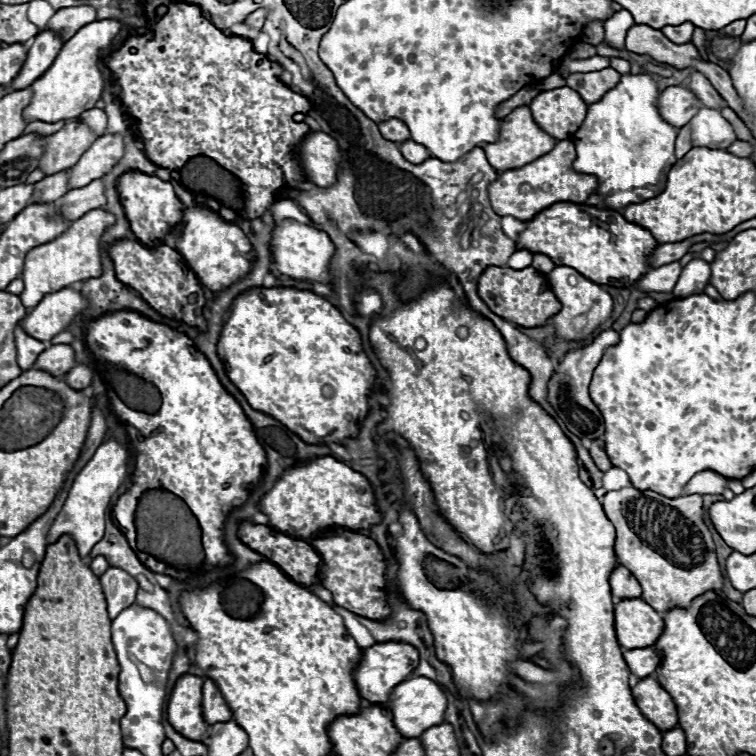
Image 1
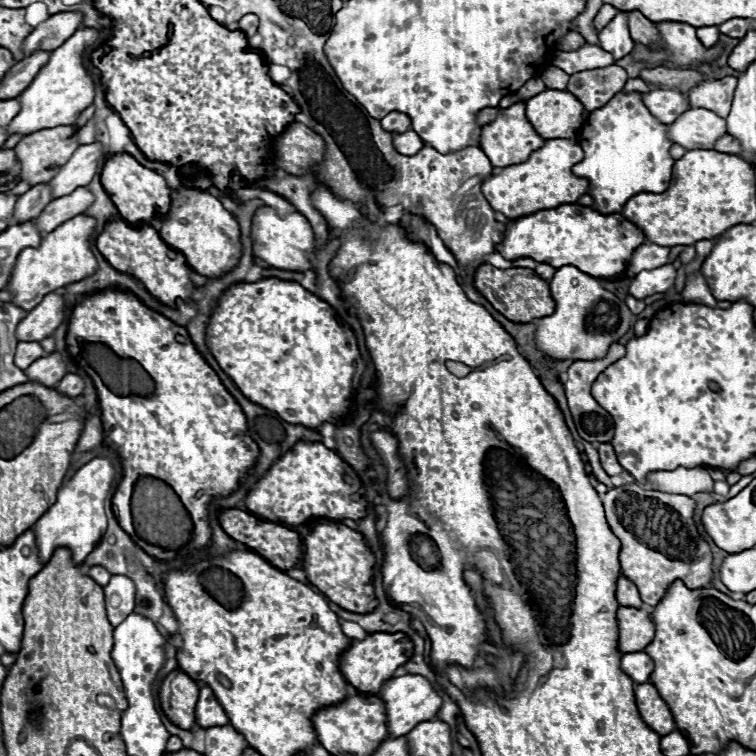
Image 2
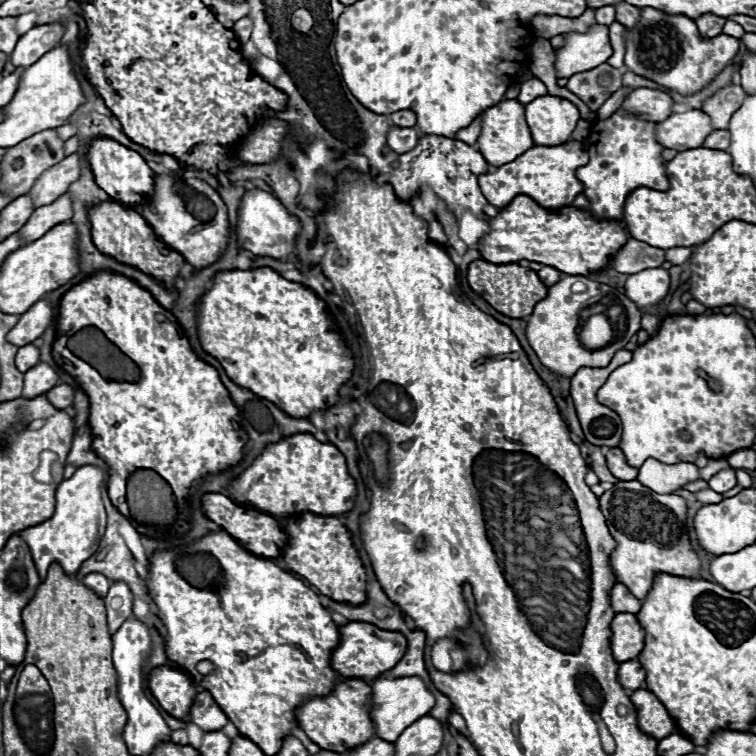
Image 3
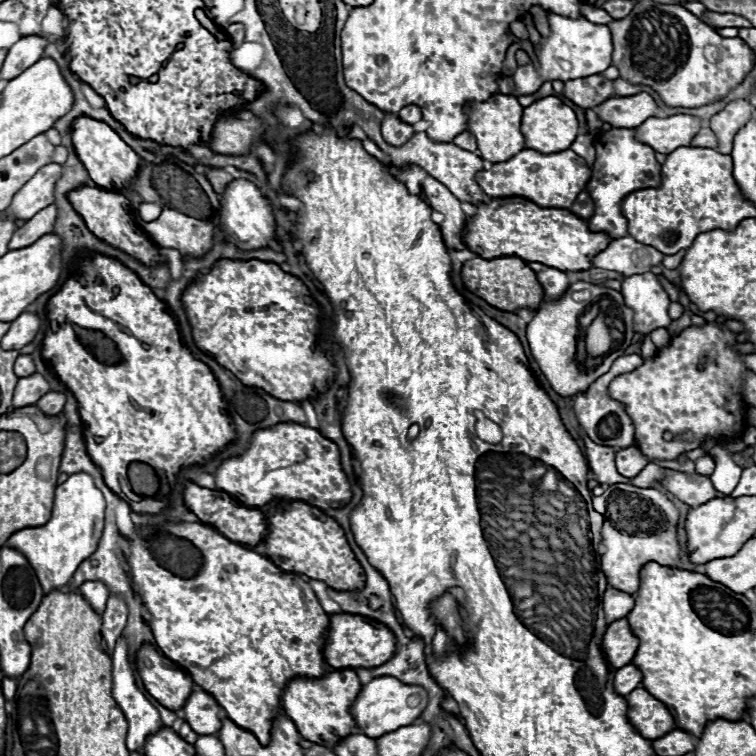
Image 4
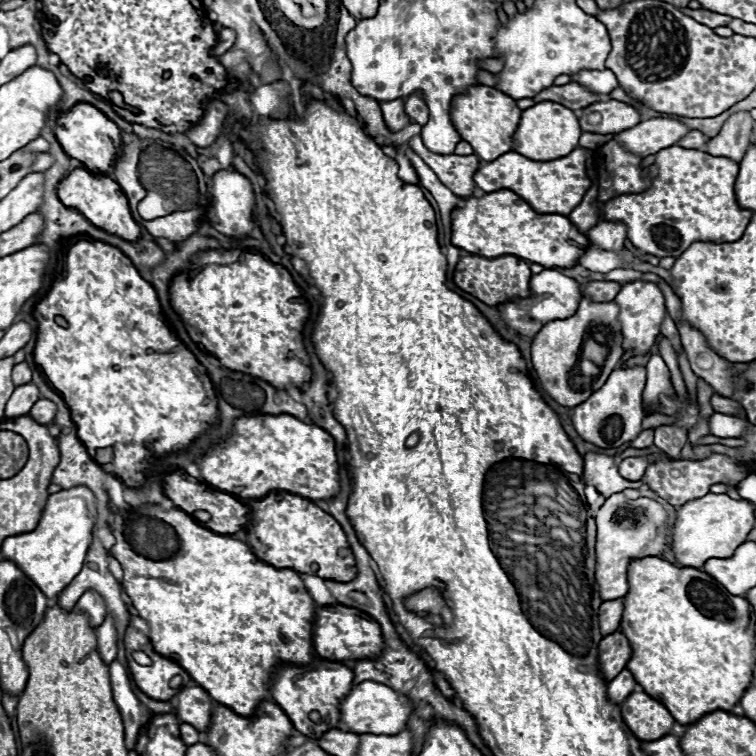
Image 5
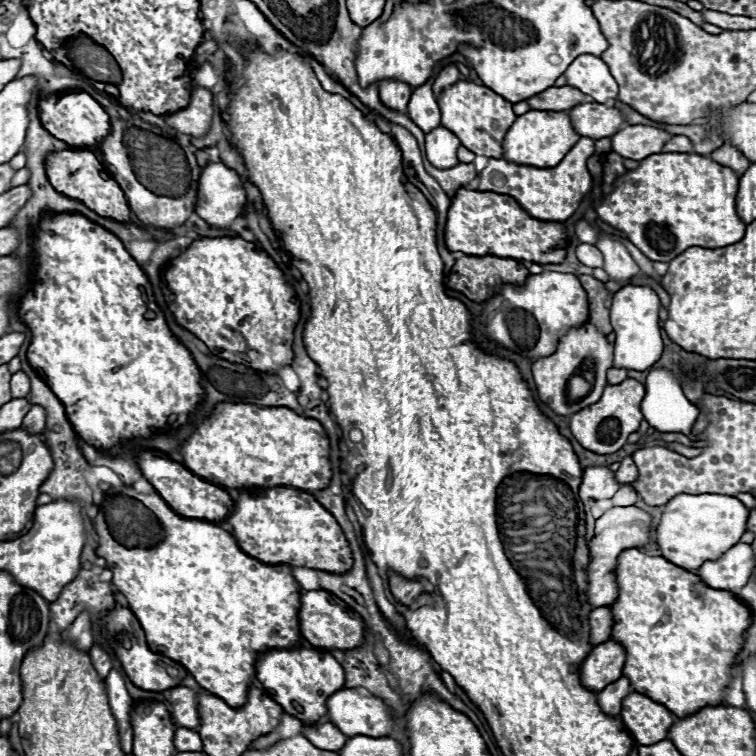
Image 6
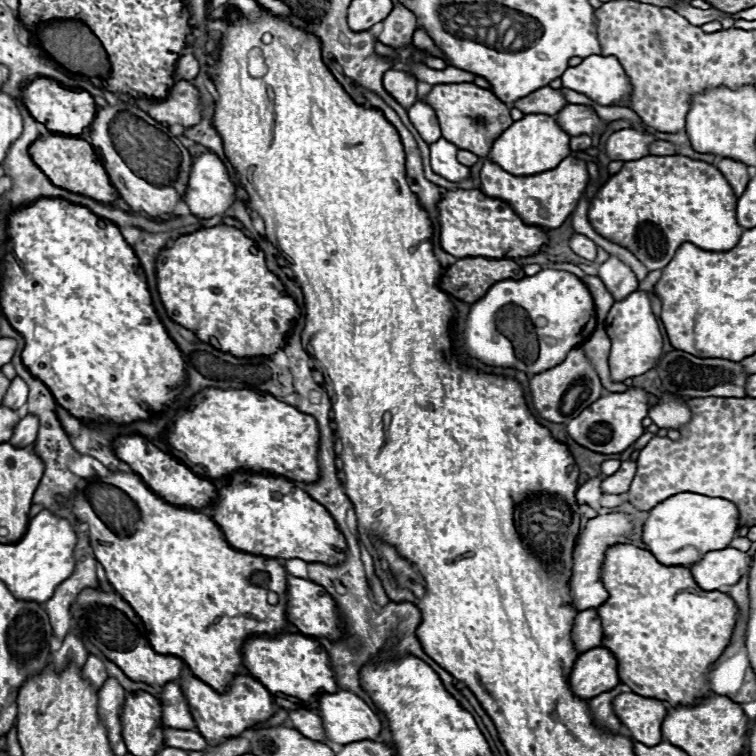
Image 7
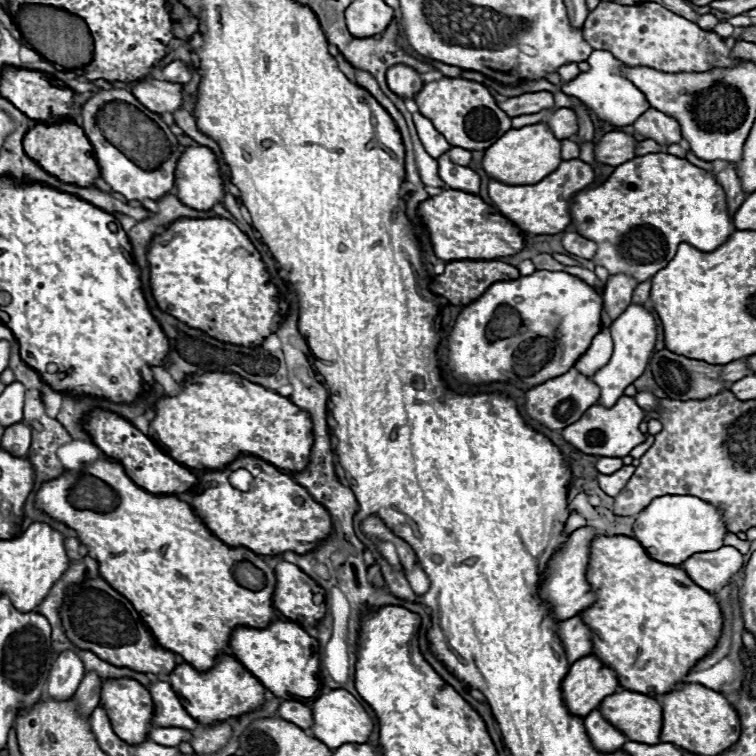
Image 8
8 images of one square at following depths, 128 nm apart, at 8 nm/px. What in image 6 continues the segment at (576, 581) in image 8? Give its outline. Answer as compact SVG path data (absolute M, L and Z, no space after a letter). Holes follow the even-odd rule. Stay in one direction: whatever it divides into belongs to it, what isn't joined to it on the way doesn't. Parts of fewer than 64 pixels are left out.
M614 506L596 520L594 538L590 540L592 562L588 566L588 600L592 606L596 608L600 604L610 606L616 602L618 582L614 576L614 570L618 564L618 556L628 548L642 550L650 542L650 524L652 524L652 516L636 506Z

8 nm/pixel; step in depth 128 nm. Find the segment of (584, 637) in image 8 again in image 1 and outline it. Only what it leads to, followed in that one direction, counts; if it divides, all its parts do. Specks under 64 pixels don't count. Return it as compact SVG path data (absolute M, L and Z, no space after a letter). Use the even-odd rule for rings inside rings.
M618 564L612 570L612 574L610 574L610 586L612 586L614 600L622 600L624 596L640 596L640 592L642 592L638 580L622 564Z

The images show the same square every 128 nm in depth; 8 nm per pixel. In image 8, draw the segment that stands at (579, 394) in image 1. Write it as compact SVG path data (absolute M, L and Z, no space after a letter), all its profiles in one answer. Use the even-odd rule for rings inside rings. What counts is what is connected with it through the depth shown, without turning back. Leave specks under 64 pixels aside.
M622 396L612 408L594 404L590 406L584 416L562 430L562 436L566 442L570 442L574 448L578 448L584 454L594 456L608 456L608 458L624 458L630 454L630 450L646 440L646 436L638 430L640 422L644 420L644 410L636 404L634 398Z

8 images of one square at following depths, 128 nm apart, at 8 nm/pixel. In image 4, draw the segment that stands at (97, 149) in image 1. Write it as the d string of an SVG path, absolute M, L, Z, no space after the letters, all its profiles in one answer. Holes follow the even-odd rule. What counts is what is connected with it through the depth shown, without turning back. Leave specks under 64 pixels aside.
M48 164L40 168L40 172L36 172L14 196L8 206L10 216L16 216L16 220L30 220L42 208L54 204L54 186L62 176L62 170L62 164Z

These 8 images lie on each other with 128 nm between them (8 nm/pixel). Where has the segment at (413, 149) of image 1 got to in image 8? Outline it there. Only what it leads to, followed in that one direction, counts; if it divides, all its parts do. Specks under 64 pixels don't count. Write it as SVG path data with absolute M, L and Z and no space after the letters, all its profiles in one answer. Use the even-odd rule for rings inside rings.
M396 64L396 68L388 68L386 80L390 90L400 98L414 98L414 94L418 94L424 86L420 74L404 64Z

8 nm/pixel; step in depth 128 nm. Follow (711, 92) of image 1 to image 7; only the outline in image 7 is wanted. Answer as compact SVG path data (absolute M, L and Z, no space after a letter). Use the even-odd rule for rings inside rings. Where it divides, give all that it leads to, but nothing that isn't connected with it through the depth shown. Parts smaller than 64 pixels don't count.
M722 158L720 164L718 164L718 170L726 176L726 180L730 182L730 186L734 188L736 196L740 196L750 180L748 176L748 166L744 162L738 162L738 160L732 160L732 158Z

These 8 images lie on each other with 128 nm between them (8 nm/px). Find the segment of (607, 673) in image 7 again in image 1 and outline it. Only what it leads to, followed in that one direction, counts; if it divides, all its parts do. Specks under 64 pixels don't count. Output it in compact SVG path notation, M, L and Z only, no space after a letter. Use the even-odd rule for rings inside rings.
M624 598L614 608L616 638L624 648L646 648L654 644L662 630L664 618L642 598Z

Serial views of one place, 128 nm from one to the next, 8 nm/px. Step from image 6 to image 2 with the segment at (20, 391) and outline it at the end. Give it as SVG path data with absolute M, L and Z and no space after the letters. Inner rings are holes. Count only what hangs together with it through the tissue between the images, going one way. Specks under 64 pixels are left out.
M18 342L18 348L16 348L16 358L14 358L14 364L20 368L20 370L26 370L28 364L32 364L32 360L44 356L44 350L40 346L40 342Z

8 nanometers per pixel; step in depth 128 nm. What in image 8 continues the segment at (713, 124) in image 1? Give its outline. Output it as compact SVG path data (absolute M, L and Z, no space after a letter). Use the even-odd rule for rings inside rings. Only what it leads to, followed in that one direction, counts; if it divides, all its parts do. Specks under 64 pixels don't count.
M608 132L596 144L596 162L616 166L624 164L624 160L632 160L636 154L636 140L626 132Z

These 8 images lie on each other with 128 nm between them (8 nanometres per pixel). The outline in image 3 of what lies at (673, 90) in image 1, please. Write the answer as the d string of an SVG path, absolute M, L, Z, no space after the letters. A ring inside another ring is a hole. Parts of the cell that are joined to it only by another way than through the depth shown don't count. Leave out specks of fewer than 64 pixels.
M636 88L622 104L626 112L632 112L652 122L666 120L672 114L672 106L674 106L674 100L668 92L652 90L652 88Z

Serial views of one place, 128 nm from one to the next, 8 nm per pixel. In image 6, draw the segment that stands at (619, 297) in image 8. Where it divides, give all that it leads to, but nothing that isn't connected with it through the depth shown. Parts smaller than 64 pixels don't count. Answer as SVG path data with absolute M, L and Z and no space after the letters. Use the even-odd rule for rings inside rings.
M600 234L596 248L604 254L604 270L608 272L610 280L628 280L640 272L638 264L620 240Z

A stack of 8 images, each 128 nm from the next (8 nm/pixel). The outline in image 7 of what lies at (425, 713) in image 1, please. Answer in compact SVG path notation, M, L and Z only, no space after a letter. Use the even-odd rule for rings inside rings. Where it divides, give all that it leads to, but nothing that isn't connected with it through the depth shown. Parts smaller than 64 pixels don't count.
M338 690L320 698L320 716L330 742L350 744L358 740L376 740L382 722L378 714L354 692Z

